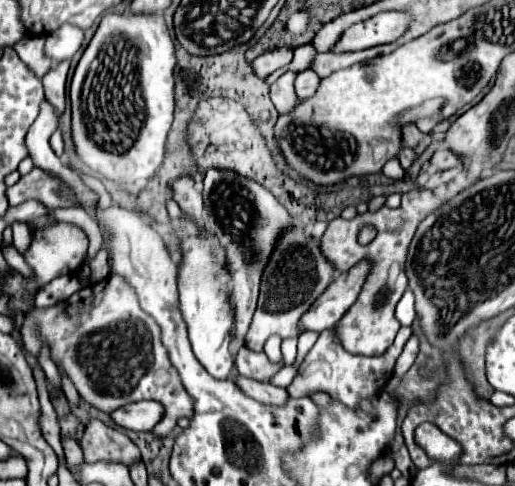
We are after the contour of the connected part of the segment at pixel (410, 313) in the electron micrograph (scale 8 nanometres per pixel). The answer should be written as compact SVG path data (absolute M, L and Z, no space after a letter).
M406 290L406 294L402 294L398 306L396 306L396 318L400 322L400 326L410 326L416 318L414 312L414 294L410 290Z

